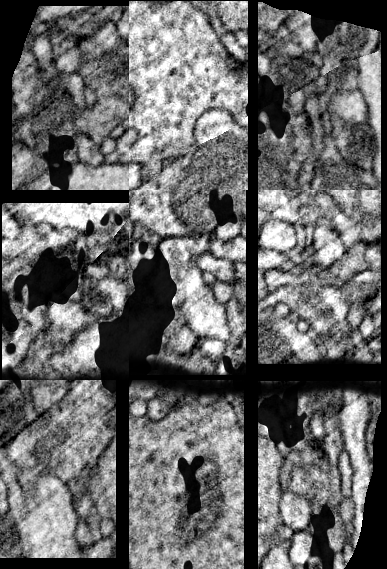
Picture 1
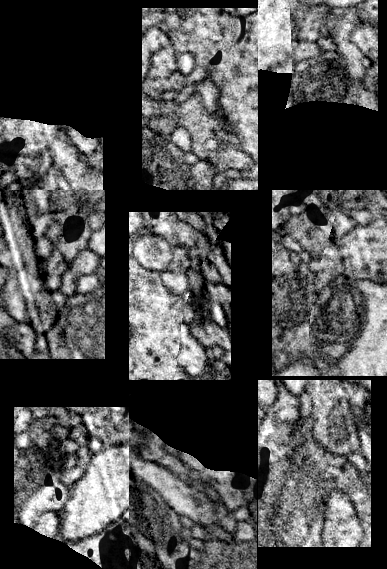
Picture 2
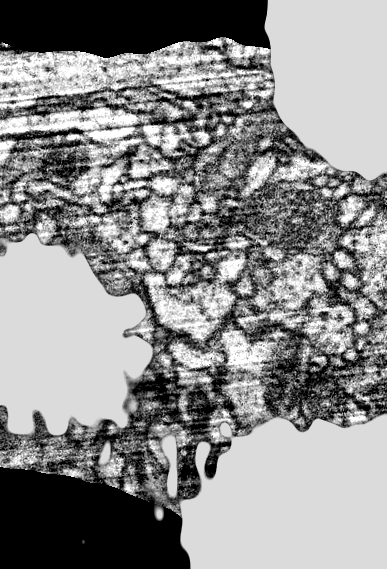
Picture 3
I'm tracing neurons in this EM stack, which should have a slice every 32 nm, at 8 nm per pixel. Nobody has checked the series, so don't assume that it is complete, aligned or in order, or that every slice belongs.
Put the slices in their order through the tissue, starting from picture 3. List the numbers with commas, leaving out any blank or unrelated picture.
3, 1, 2

